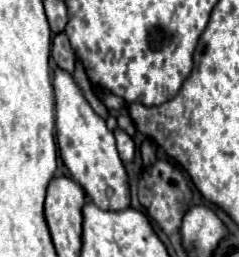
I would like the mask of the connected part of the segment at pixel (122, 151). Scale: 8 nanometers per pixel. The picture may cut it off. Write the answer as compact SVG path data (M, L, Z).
M117 127L114 131L114 137L116 140L117 150L119 156L124 164L131 162L134 158L136 146L135 143L127 133Z

